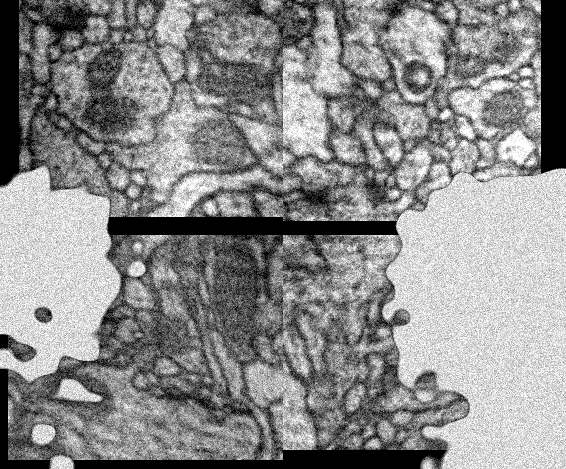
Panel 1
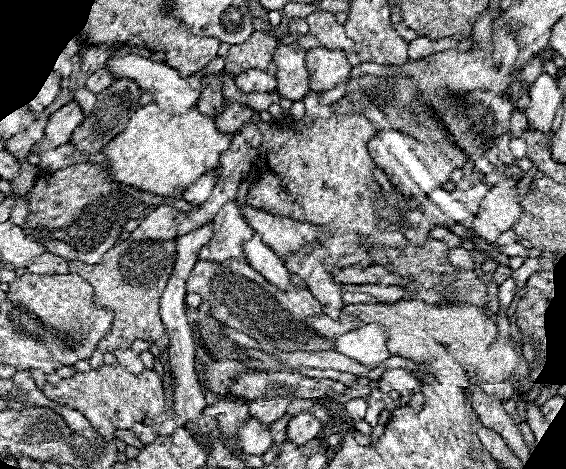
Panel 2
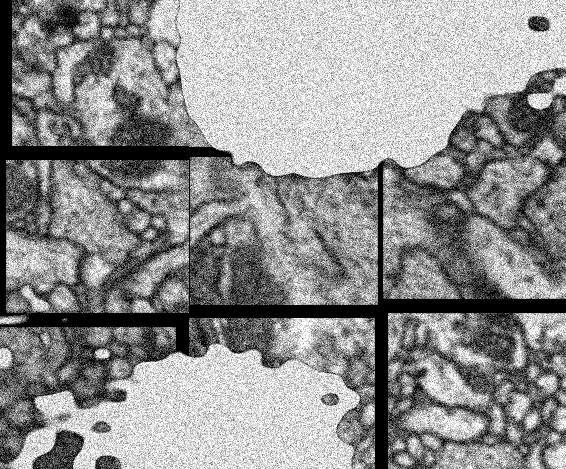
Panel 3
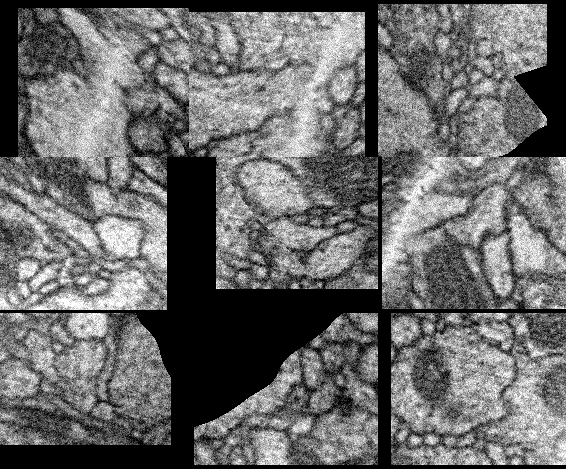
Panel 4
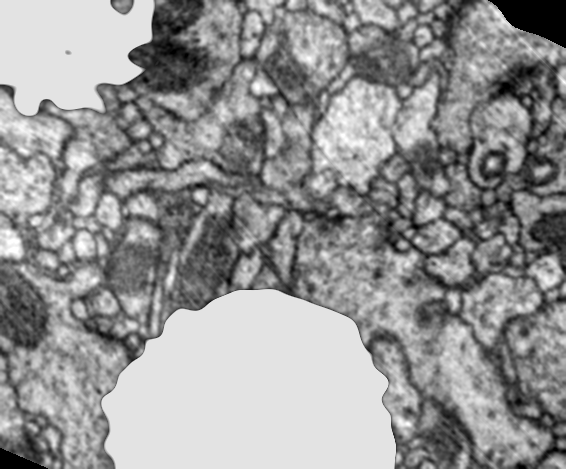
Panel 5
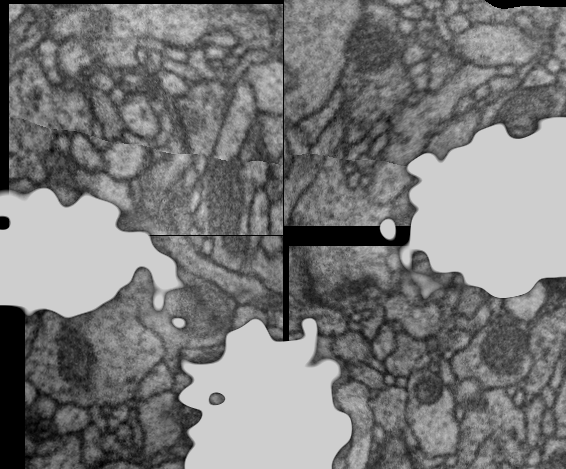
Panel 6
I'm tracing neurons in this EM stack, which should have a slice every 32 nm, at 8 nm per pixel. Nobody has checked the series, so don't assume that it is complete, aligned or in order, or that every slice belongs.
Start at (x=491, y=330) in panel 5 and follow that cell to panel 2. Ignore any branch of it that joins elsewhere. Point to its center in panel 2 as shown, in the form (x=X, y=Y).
(x=368, y=23)

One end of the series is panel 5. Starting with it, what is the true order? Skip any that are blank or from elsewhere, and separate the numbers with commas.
5, 3, 1, 2, 4, 6

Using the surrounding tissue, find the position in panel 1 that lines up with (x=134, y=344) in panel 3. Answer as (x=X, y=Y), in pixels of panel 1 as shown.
(x=142, y=307)

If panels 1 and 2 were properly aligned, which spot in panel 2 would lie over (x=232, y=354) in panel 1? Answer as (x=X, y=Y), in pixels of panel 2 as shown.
(x=321, y=354)

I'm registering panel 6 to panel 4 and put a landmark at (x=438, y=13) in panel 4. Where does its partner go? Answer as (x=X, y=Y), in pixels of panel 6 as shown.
(x=412, y=86)

